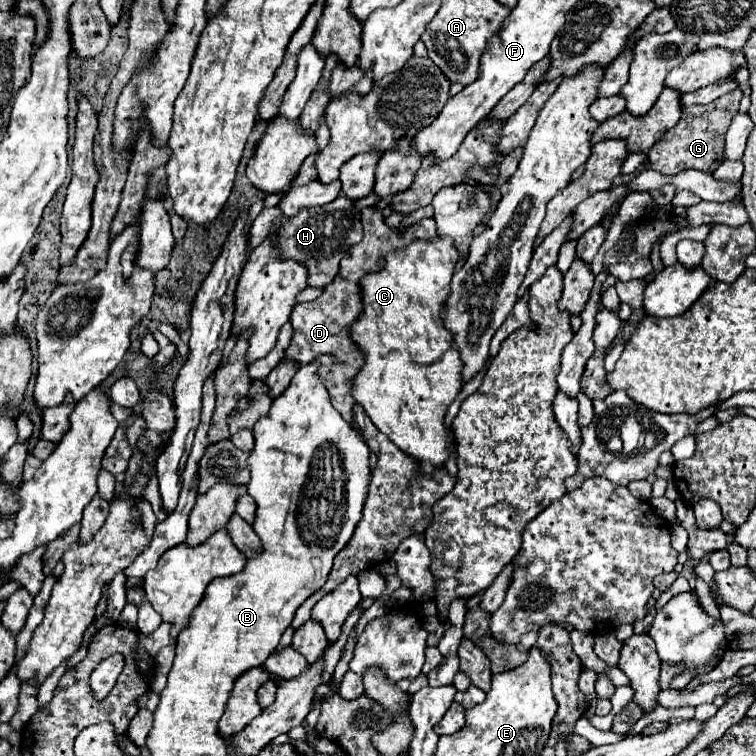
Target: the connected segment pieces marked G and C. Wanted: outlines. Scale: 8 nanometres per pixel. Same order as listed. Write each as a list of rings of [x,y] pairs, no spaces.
[[[739,89],[729,91],[725,99],[715,99],[707,105],[695,105],[685,107],[681,113],[681,119],[675,127],[671,127],[655,147],[647,153],[649,167],[659,171],[661,175],[677,175],[683,169],[697,169],[703,173],[713,173],[723,163],[723,143],[725,133],[731,123],[731,119],[737,115],[739,101],[743,99],[743,93]]]
[[[441,235],[433,239],[415,239],[405,249],[387,253],[385,267],[381,271],[363,275],[359,281],[363,313],[349,327],[349,337],[365,359],[355,379],[351,379],[351,395],[355,397],[355,403],[365,409],[373,425],[385,433],[401,451],[419,459],[423,473],[431,473],[435,467],[443,467],[449,449],[455,449],[453,433],[445,429],[443,417],[463,387],[463,379],[459,375],[463,363],[459,363],[459,353],[451,343],[451,333],[443,327],[441,309],[449,295],[449,281],[453,277],[457,259],[459,251],[455,249],[453,241]]]

